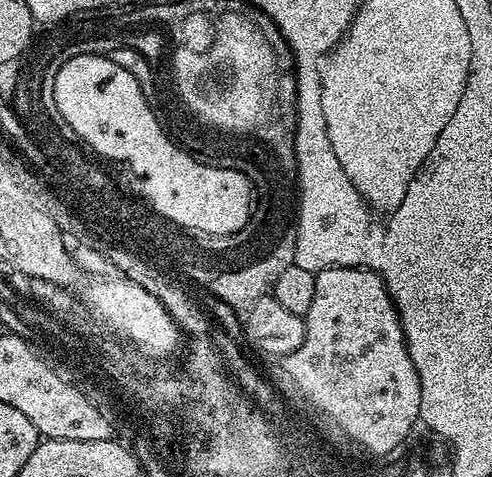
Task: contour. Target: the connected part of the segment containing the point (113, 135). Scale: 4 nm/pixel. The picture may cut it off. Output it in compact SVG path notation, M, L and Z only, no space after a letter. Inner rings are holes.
M87 54L75 56L67 60L58 75L55 76L53 98L61 113L63 123L70 126L91 149L102 154L105 160L123 160L139 176L144 176L147 200L155 204L155 208L163 212L163 216L178 219L179 224L188 224L196 228L198 234L230 234L239 232L243 224L247 224L254 206L253 183L247 176L227 168L211 167L199 163L192 155L182 150L165 133L160 124L158 111L149 107L145 99L145 90L141 87L141 78L136 78L115 60L103 54Z

